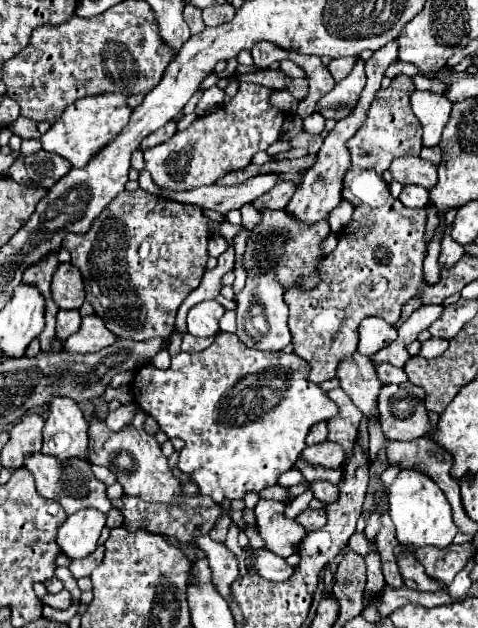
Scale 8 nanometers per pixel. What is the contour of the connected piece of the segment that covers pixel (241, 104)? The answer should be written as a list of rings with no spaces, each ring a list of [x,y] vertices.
[[[240,83],[240,89],[230,103],[222,105],[212,115],[196,117],[188,129],[174,133],[166,143],[144,149],[144,169],[160,189],[190,191],[202,185],[214,185],[226,173],[246,167],[258,151],[266,151],[270,143],[278,141],[286,117],[270,105],[270,91],[272,89],[262,85]]]

